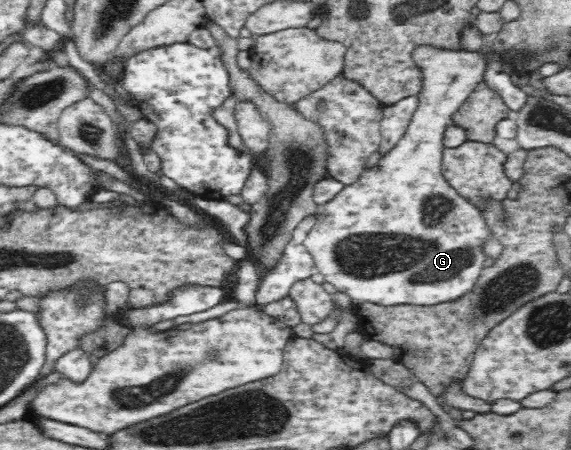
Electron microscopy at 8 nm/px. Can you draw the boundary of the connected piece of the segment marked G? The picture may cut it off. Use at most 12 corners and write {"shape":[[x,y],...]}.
{"shape":[[415,45],[404,135],[304,240],[327,284],[387,307],[473,290],[487,214],[442,173],[483,82],[476,52]]}

